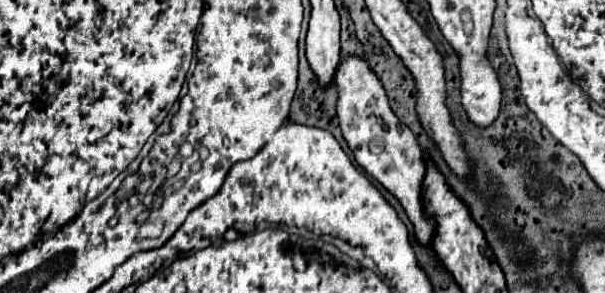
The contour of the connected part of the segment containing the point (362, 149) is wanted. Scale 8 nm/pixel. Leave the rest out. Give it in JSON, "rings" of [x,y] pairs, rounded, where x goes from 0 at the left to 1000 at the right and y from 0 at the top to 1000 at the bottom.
{"rings":[[[574,188],[564,201],[564,215],[557,222],[554,263],[550,263],[550,290],[560,311],[560,338],[557,338],[557,399],[560,399],[560,427],[567,447],[567,468],[574,481],[574,495],[583,509],[590,556],[610,590],[617,597],[640,652],[646,652],[666,700],[666,713],[673,720],[683,775],[686,775],[686,809],[693,829],[699,836],[712,836],[716,816],[716,747],[706,747],[696,706],[696,618],[702,597],[702,556],[699,556],[699,515],[686,474],[686,461],[679,454],[679,440],[673,427],[666,427],[656,392],[646,379],[643,365],[643,331],[633,304],[630,270],[623,270],[623,256],[617,249],[617,235],[610,229],[610,215],[597,195],[597,188]]]}

